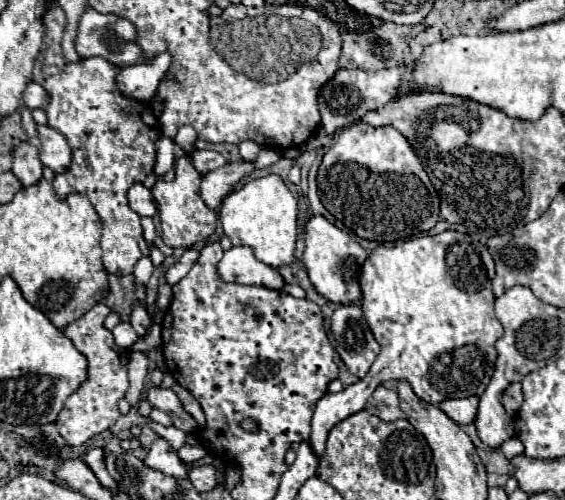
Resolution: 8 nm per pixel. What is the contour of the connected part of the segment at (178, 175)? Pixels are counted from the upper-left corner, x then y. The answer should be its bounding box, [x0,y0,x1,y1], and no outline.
[151,157,215,247]

